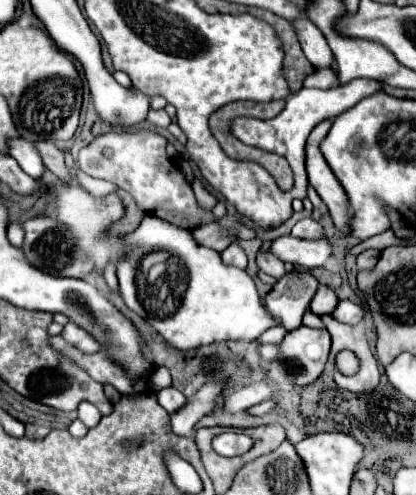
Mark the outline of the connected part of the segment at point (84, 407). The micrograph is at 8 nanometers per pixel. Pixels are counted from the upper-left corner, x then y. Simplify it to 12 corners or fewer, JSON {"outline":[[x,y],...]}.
{"outline":[[81,402],[77,412],[87,428],[97,426],[99,412],[91,402]]}

